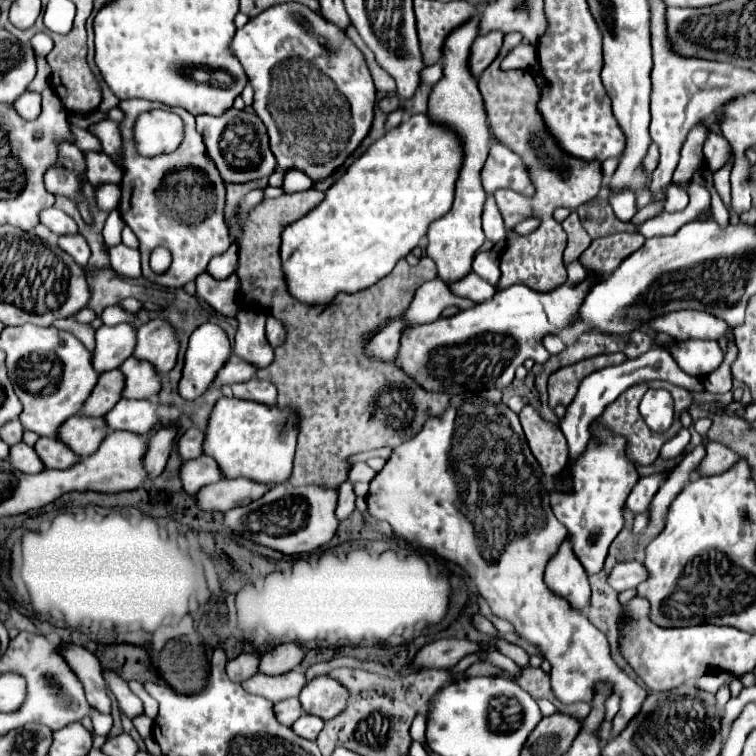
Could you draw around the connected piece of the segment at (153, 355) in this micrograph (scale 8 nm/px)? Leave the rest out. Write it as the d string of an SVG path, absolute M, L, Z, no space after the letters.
M155 318L139 326L137 346L133 352L135 358L149 360L155 364L159 374L167 374L175 366L177 354L179 354L179 340L175 328L167 320Z

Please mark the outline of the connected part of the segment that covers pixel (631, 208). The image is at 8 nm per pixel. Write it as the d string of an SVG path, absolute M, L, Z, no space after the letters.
M607 187L608 200L613 206L613 212L619 220L631 220L635 216L635 194L631 190L623 190L613 194L613 190Z

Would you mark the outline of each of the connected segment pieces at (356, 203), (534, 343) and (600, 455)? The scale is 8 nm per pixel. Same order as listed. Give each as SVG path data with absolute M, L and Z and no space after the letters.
M413 114L389 130L349 166L315 210L285 228L281 260L289 292L303 304L327 304L339 292L353 294L387 276L397 260L405 258L419 244L429 224L449 212L463 158L463 142L457 138L457 132L433 122L427 114Z
M565 282L551 292L535 292L527 286L509 286L505 290L497 288L493 300L489 302L477 304L471 310L461 310L451 318L437 318L431 324L415 324L407 328L401 338L401 350L395 358L395 364L429 392L447 392L449 396L457 396L471 390L481 392L489 388L505 388L515 378L515 370L527 358L539 364L547 362L549 352L543 346L543 338L547 334L559 334L577 322L577 312L587 296L589 286L591 282L579 282L575 286Z
M593 422L589 426L591 430L591 442L587 444L587 450L575 458L575 462L569 462L565 470L549 482L559 478L567 478L571 482L569 492L561 492L551 488L551 508L557 520L567 528L571 534L571 544L573 552L587 570L587 574L595 574L603 568L609 544L615 540L619 530L625 526L623 510L625 510L625 500L639 480L635 464L627 458L627 440L601 422Z

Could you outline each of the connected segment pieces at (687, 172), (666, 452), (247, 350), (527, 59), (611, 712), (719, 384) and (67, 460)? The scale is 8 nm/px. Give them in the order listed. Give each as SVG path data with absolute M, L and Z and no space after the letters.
M695 126L689 132L689 136L681 148L681 160L679 160L675 174L673 174L675 184L689 182L693 172L703 164L703 142L707 138L707 132L709 130L705 126Z
M683 427L683 430L679 432L679 436L675 436L673 440L669 440L669 442L665 442L665 444L663 444L663 448L661 448L661 458L671 460L671 458L681 456L681 454L683 454L683 450L685 450L685 446L689 444L690 440L691 435L689 430Z
M241 310L237 314L237 322L239 322L239 328L237 328L237 336L235 336L235 346L233 346L233 352L239 356L239 358L245 358L247 362L255 364L257 368L265 368L273 362L273 348L269 346L267 338L265 338L265 314L261 310Z
M519 44L515 46L501 63L502 70L510 69L530 69L537 64L537 50L529 44Z
M611 695L605 701L605 720L611 721L619 710L620 697L618 695Z
M731 332L727 334L727 338L729 338L729 354L727 354L727 358L725 358L725 362L721 364L721 368L717 370L717 372L713 372L713 374L709 374L705 380L703 380L703 386L705 386L705 390L707 392L711 392L711 394L725 394L725 392L729 392L731 388L733 388L733 378L731 378L731 372L729 372L729 368L731 368L731 362L735 360L735 344L733 344L733 338L731 338Z
M39 438L39 442L35 444L35 450L47 468L67 470L81 460L73 450L69 450L67 444L63 444L57 438Z

